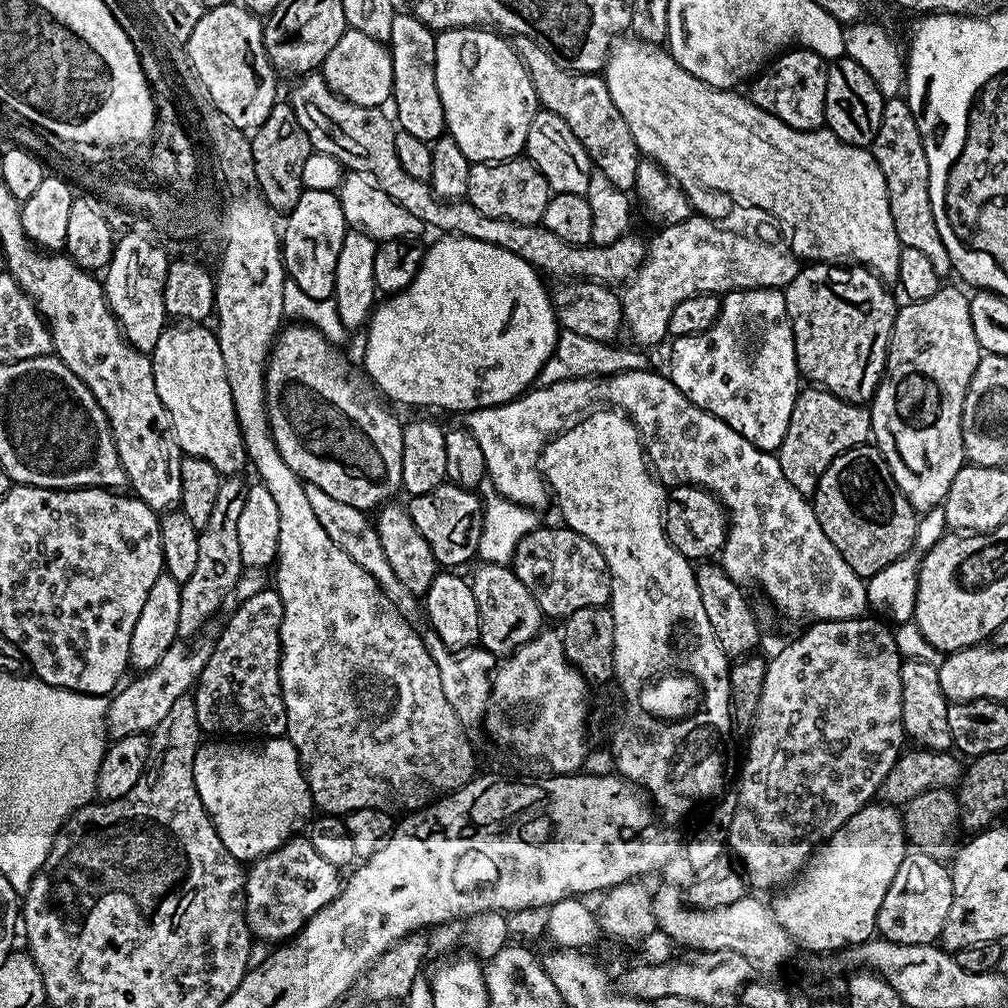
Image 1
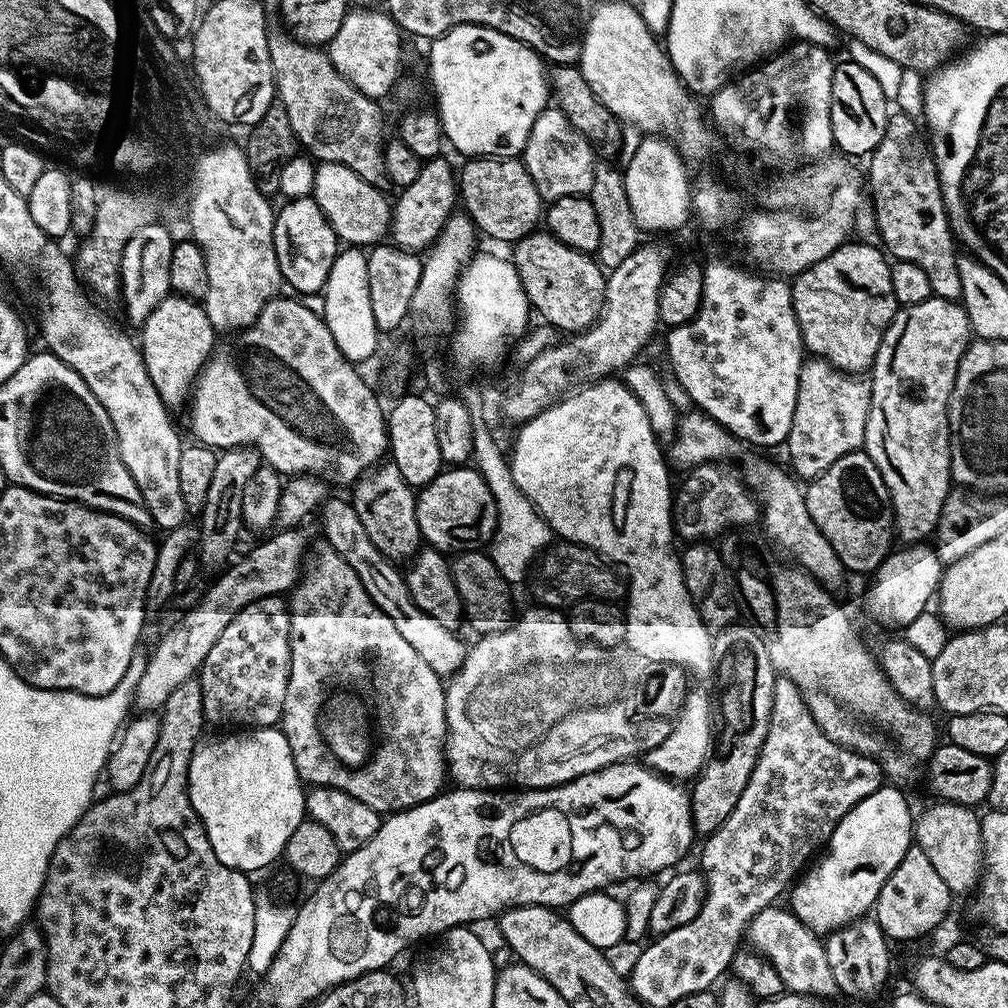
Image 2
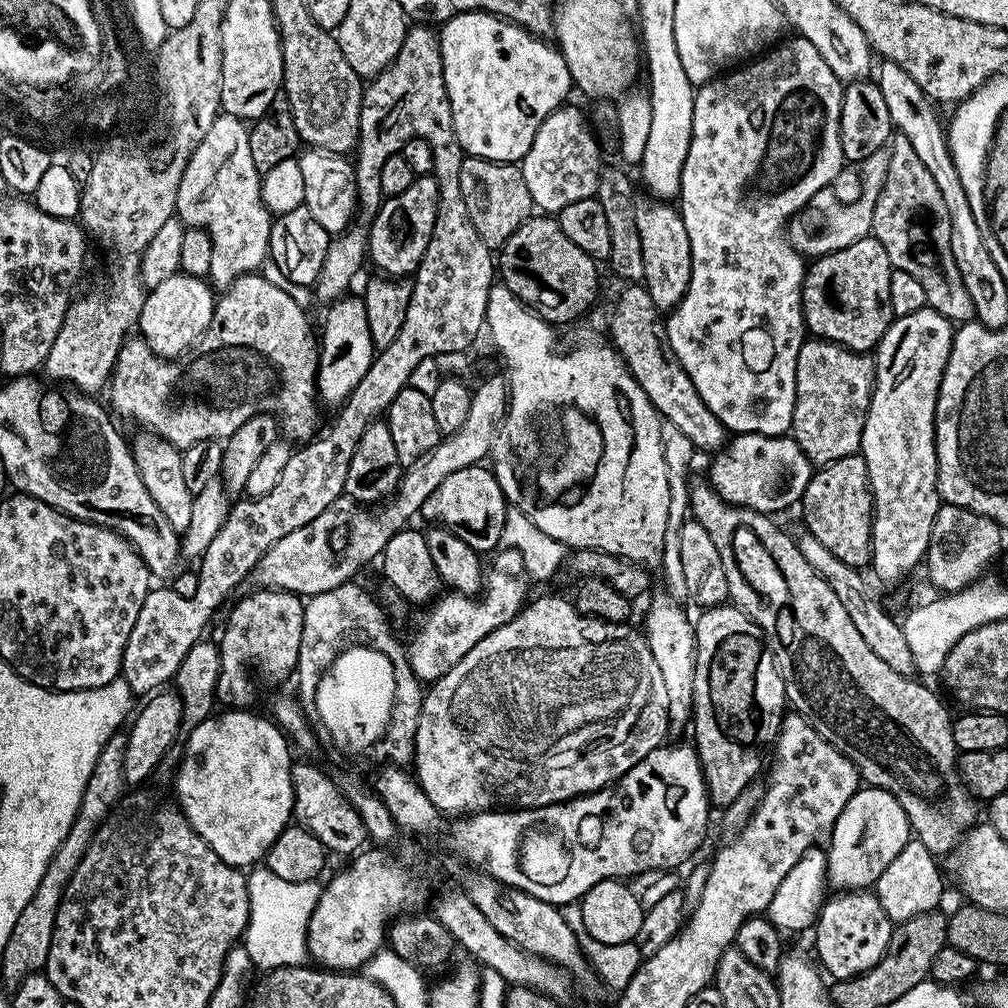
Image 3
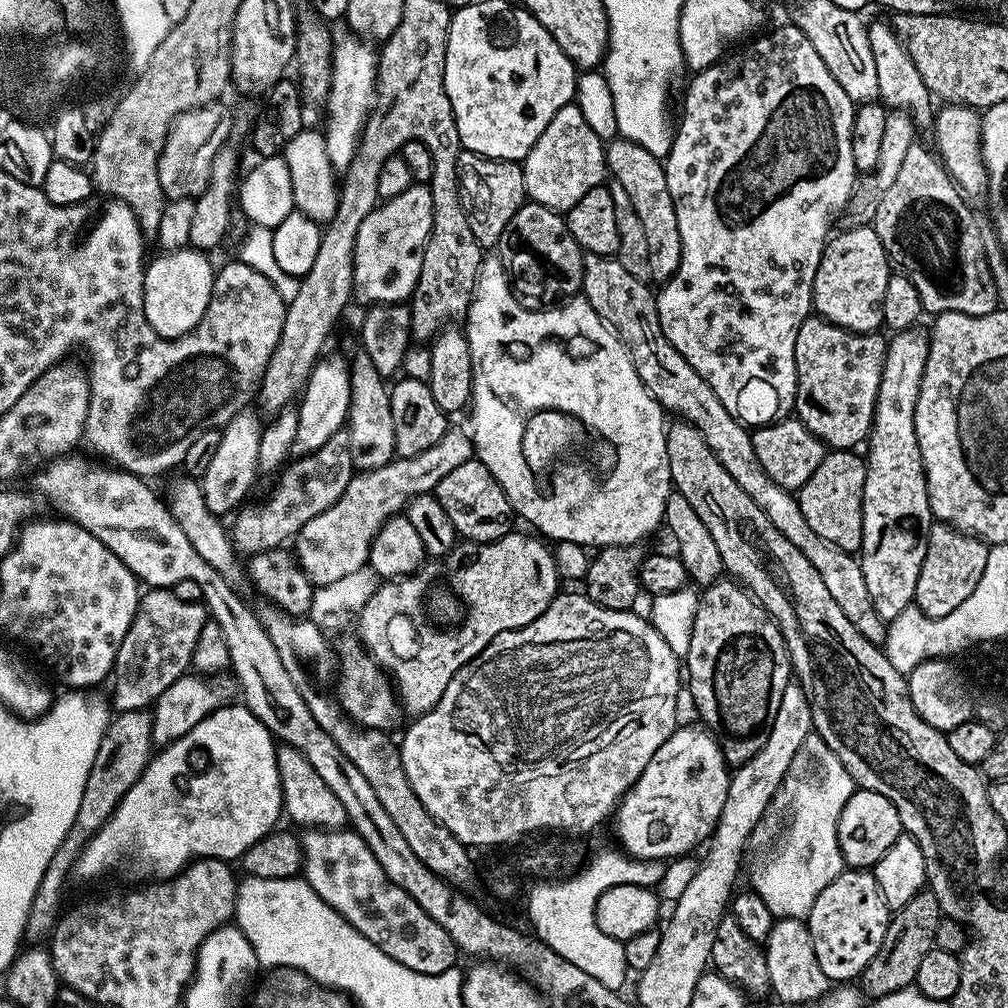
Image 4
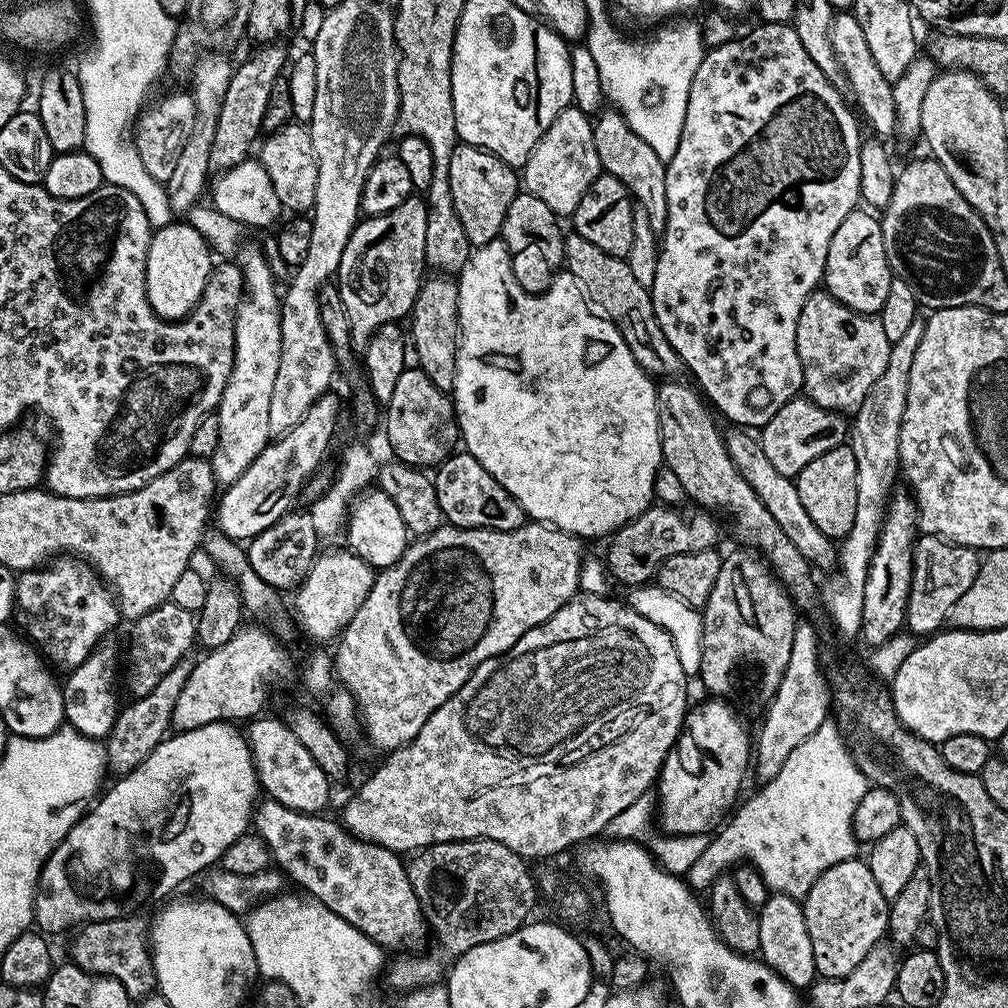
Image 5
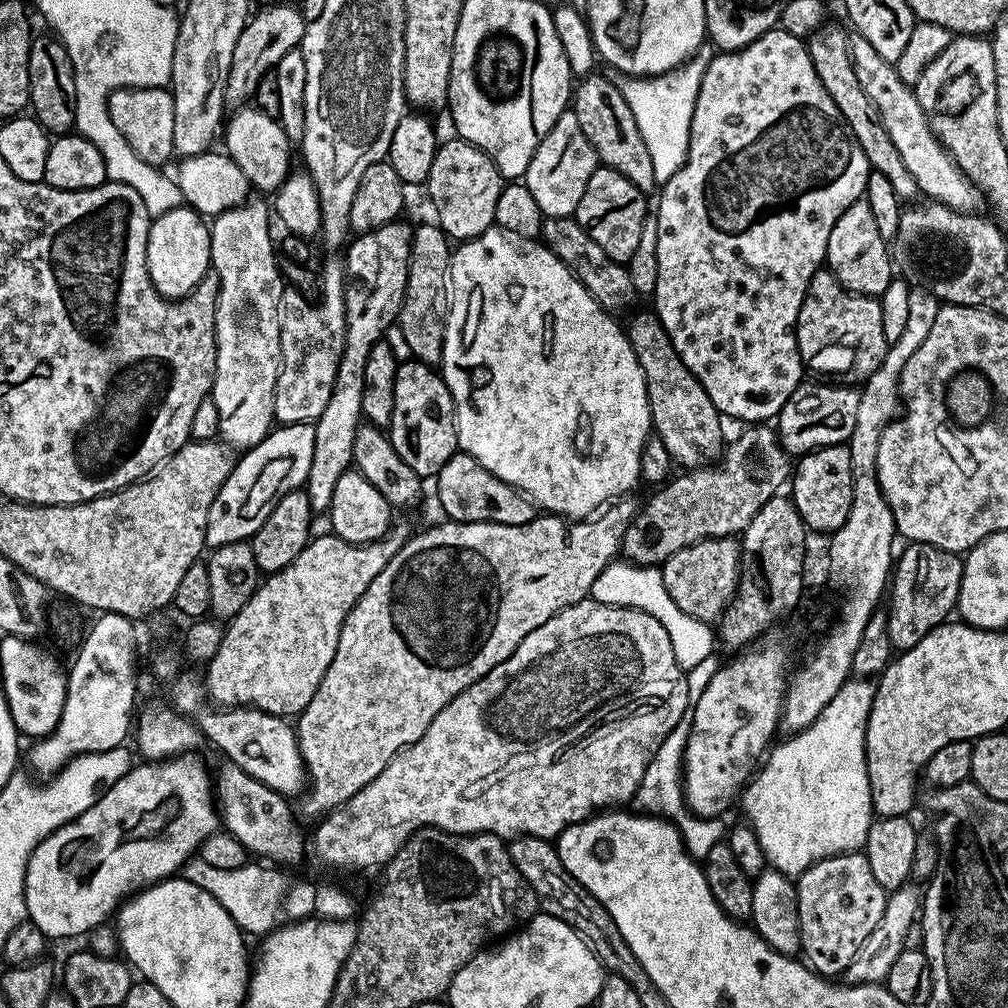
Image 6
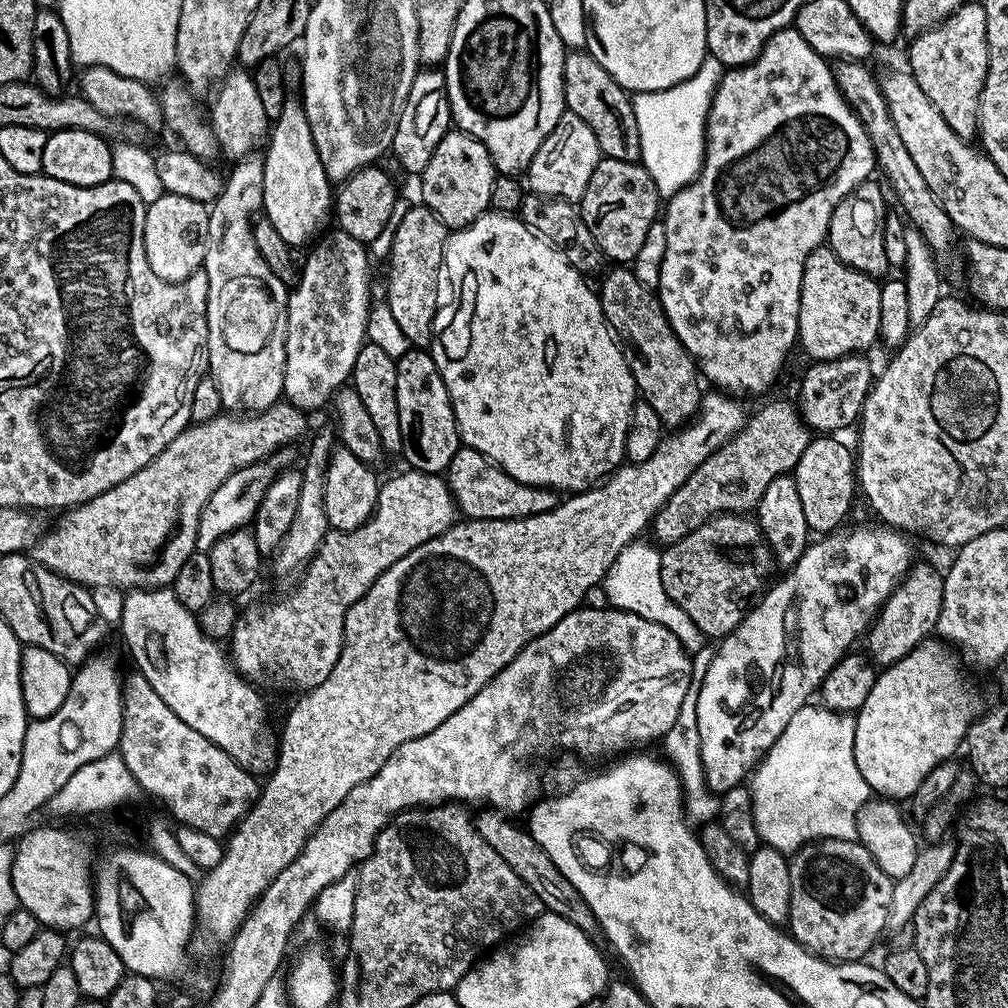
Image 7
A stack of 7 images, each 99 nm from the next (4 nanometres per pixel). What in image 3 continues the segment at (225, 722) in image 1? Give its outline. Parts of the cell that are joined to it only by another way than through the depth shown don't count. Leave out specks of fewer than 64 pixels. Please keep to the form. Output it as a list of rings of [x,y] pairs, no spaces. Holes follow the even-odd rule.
[[[252,590],[232,608],[228,616],[228,625],[224,628],[224,637],[218,640],[220,649],[220,673],[216,683],[216,698],[221,705],[232,710],[248,710],[256,700],[256,684],[252,675],[260,680],[269,680],[280,684],[301,663],[302,628],[305,601],[292,592],[275,590]]]

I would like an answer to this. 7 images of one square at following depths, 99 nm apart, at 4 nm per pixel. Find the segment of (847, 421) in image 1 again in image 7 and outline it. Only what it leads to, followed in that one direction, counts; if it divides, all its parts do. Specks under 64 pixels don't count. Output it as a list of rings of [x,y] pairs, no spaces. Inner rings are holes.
[[[827,246],[813,250],[810,258],[806,258],[806,266],[802,274],[802,290],[798,306],[798,344],[809,357],[809,361],[837,360],[843,356],[854,356],[867,353],[868,347],[880,338],[878,313],[882,298],[880,297],[881,281],[875,276],[867,276],[842,262],[838,254]]]

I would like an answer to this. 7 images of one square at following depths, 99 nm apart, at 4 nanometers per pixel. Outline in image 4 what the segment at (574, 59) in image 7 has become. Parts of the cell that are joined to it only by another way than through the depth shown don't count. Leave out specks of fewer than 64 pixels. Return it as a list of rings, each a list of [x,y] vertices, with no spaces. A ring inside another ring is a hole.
[[[617,138],[607,145],[606,168],[611,179],[620,184],[622,190],[630,194],[630,202],[634,202],[634,211],[646,233],[652,280],[669,280],[678,270],[678,262],[682,262],[682,234],[678,234],[678,214],[670,198],[670,186],[666,186],[661,157],[650,154],[650,150],[642,150],[633,140]]]

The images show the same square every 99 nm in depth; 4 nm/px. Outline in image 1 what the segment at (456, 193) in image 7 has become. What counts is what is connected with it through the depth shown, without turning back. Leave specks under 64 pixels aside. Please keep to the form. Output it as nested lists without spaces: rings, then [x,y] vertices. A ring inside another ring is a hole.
[[[527,158],[498,160],[490,164],[472,164],[468,179],[468,199],[484,216],[519,224],[540,224],[544,218],[550,189],[546,178]]]

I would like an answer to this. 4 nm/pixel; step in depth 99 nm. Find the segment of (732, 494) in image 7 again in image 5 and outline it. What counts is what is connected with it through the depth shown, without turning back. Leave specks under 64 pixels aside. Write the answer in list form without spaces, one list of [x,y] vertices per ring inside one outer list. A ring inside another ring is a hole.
[[[653,506],[611,533],[607,541],[609,544],[606,563],[617,585],[647,585],[655,577],[656,571],[664,565],[666,558],[674,558],[674,554],[701,552],[717,547],[716,543],[720,540],[720,524],[711,511],[695,510],[696,512],[690,513],[689,516],[680,511],[684,510],[676,506]]]

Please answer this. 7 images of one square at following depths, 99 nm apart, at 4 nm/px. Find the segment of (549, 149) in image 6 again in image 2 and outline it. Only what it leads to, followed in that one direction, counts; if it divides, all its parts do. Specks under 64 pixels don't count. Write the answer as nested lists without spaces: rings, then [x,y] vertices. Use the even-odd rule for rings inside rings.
[[[555,106],[545,108],[530,130],[522,159],[534,186],[538,186],[541,201],[551,202],[567,196],[587,196],[594,182],[594,170],[598,163],[597,153],[581,132]]]

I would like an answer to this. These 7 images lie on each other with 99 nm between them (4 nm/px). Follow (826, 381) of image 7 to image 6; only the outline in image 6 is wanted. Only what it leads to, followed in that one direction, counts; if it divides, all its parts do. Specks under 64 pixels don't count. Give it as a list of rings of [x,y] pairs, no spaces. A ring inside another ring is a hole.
[[[802,382],[798,385],[774,420],[780,445],[785,452],[796,458],[831,444],[847,444],[854,434],[854,422],[858,419],[860,394],[855,387],[835,382],[808,383]]]

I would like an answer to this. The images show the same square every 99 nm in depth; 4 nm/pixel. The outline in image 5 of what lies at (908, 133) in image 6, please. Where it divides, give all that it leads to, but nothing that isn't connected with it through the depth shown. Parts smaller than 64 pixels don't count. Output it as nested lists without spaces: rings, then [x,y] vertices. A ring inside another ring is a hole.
[[[844,10],[832,17],[832,41],[834,54],[838,54],[838,62],[848,79],[851,99],[856,99],[855,107],[859,115],[868,119],[875,135],[880,138],[891,137],[896,131],[896,115],[894,114],[893,81],[878,70],[878,62],[874,62],[874,54],[870,54],[870,46],[866,46],[866,34],[862,34],[862,26],[858,26],[855,15]],[[853,96],[853,97],[852,97]],[[860,107],[860,108],[859,108]],[[864,115],[864,116],[863,116]]]

